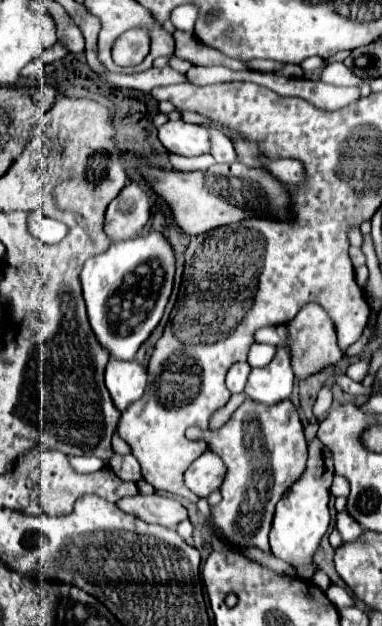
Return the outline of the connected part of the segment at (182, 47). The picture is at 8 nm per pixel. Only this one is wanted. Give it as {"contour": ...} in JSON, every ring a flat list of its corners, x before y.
{"contour":[[174,32,176,40,176,56,182,60,188,60,196,66,222,65,235,71,248,70,248,66,239,60,224,57,218,50,206,46,196,36,188,32]]}

